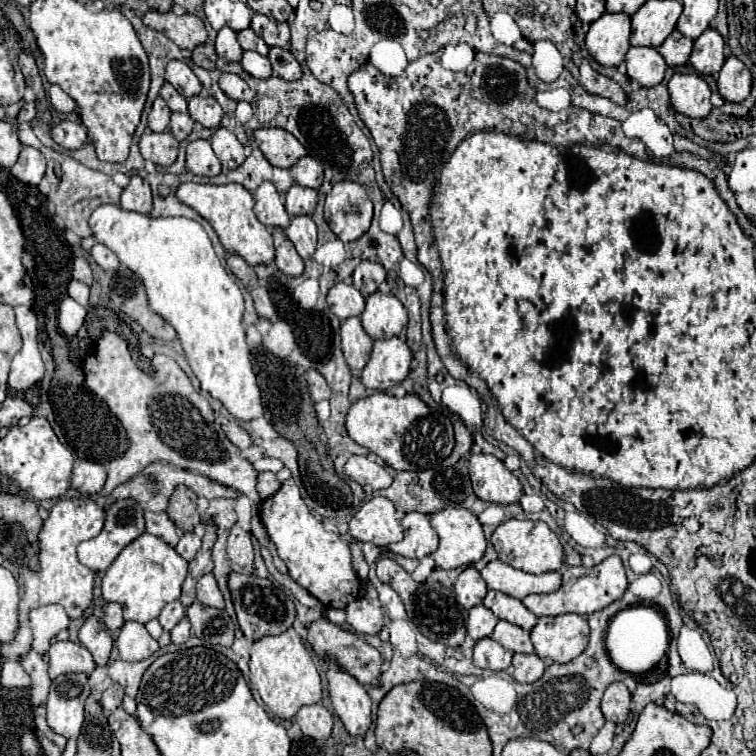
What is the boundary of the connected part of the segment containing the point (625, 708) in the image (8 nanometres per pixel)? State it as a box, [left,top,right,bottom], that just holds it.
[602,681,630,725]

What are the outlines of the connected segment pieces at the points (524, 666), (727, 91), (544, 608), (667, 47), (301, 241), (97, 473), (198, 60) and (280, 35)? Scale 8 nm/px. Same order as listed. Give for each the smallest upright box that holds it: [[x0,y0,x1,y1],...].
[[512,653,546,683],[718,57,752,101],[522,555,628,617],[658,29,694,67],[284,215,316,259],[72,461,106,495],[192,43,216,69],[252,13,290,47]]

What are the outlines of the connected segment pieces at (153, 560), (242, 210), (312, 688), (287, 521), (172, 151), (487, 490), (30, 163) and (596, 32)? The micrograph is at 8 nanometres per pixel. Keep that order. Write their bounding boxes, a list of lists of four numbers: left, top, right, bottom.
[[102,533,188,623],[176,183,274,265],[250,627,322,719],[260,479,360,609],[138,131,180,167],[468,455,522,505],[12,147,46,185],[586,13,630,67]]

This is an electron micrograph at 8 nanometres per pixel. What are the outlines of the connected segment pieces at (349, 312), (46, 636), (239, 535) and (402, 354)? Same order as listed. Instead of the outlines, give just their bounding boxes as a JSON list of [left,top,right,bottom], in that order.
[[328,283,366,319],[30,605,70,655],[228,525,254,569],[360,337,412,391]]

